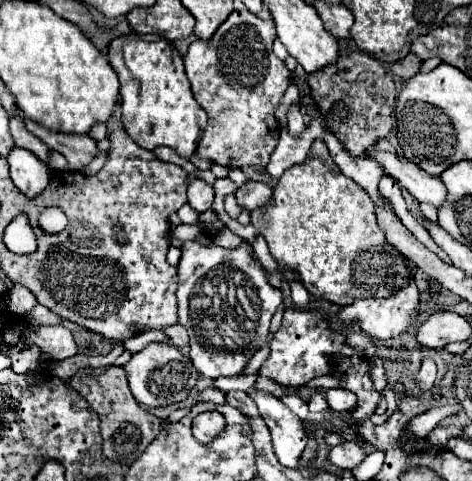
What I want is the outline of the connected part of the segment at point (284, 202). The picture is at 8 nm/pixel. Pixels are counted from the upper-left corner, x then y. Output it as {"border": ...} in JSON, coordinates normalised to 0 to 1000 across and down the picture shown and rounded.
{"border":[[[665,291],[653,328],[640,341],[610,349],[593,366],[576,416],[534,441],[534,466],[564,495],[572,528],[585,536],[585,545],[636,565],[644,599],[665,620],[737,636],[758,615],[754,603],[767,603],[767,620],[814,620],[818,611],[826,615],[826,603],[839,603],[839,595],[852,595],[864,582],[864,557],[852,528],[814,499],[814,482],[797,466],[784,407],[767,387],[720,358],[686,291]]]}

